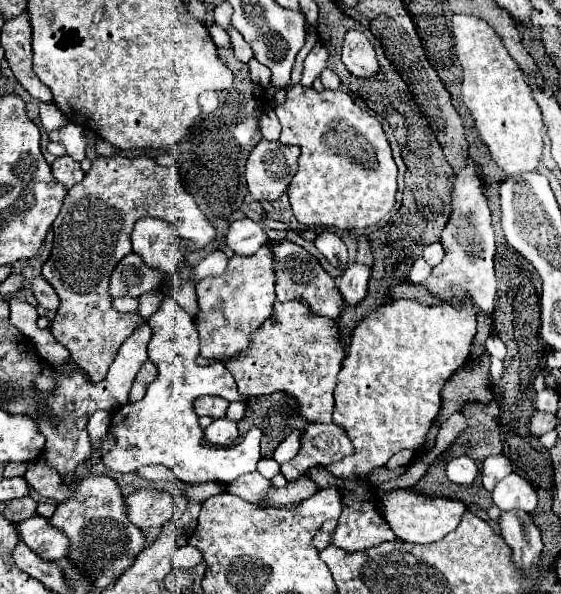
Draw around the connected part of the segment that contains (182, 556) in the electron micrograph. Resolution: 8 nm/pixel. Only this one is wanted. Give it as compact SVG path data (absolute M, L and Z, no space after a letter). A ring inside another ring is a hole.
M181 545L175 549L175 555L173 555L173 567L177 569L187 569L187 567L193 567L197 563L201 563L203 557L201 557L201 551L197 551L195 547L191 545Z

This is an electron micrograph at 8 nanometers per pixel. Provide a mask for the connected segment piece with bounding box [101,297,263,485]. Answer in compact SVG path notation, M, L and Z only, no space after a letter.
M165 297L161 307L149 319L149 327L153 331L153 337L147 345L147 351L149 351L149 359L155 363L155 367L159 371L159 377L149 385L147 395L141 401L127 403L121 409L113 411L109 433L115 441L115 445L111 451L103 453L103 457L101 457L105 469L113 471L113 473L129 473L129 471L137 471L143 465L161 463L161 465L169 467L183 483L189 483L189 485L201 485L201 483L211 483L211 481L227 485L227 483L235 481L237 477L255 471L255 467L261 459L260 441L263 436L258 427L253 427L245 436L244 441L235 446L211 449L211 447L203 445L203 429L201 429L199 417L193 409L193 401L199 395L219 396L227 401L245 401L245 399L239 395L237 383L223 363L211 363L207 367L197 365L201 343L199 343L199 335L197 335L191 315L185 313L173 297Z

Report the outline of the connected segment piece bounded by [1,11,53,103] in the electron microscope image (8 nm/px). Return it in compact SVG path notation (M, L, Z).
M27 11L5 23L1 33L1 45L5 49L5 59L13 75L35 99L43 103L53 103L51 91L39 81L39 77L31 69L31 41L33 41L33 29Z

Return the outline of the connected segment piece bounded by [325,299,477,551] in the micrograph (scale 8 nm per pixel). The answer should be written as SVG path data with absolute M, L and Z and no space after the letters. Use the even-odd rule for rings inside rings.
M403 299L403 305L385 305L353 329L351 345L337 377L333 423L347 429L347 437L353 441L355 453L351 457L345 457L339 463L325 467L327 471L331 471L333 475L345 481L341 487L343 513L339 517L337 531L333 535L333 543L337 547L345 551L365 551L379 543L397 539L391 527L385 523L385 519L377 513L379 497L377 493L371 493L373 489L367 483L365 475L385 465L391 455L403 449L417 451L423 447L427 431L439 411L439 403L441 403L439 391L445 385L445 381L451 377L451 373L459 369L469 357L475 333L477 333L477 315L471 303L463 303L459 307L451 303L429 307L413 299Z

